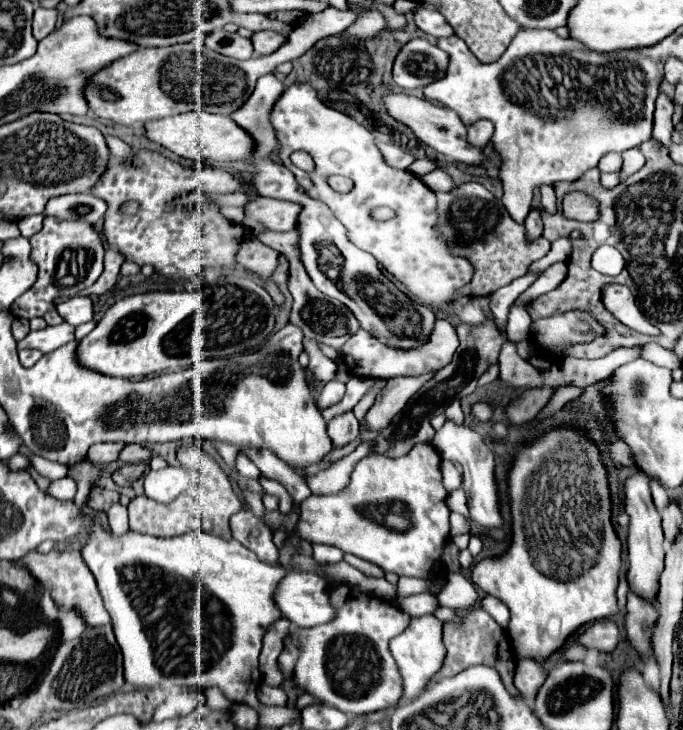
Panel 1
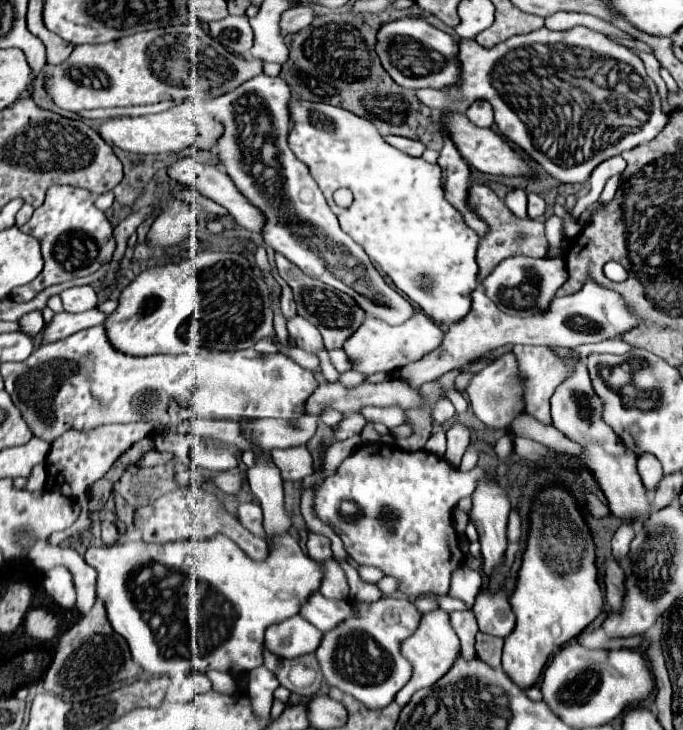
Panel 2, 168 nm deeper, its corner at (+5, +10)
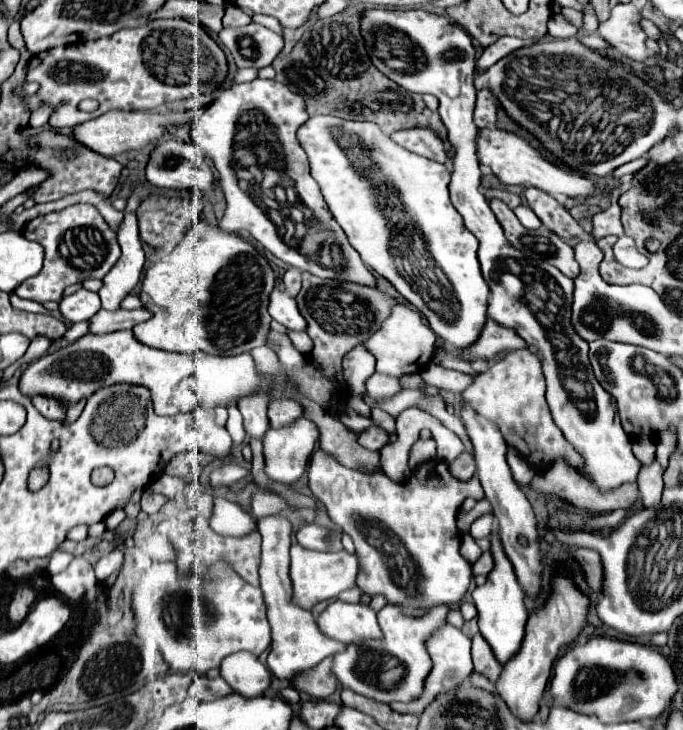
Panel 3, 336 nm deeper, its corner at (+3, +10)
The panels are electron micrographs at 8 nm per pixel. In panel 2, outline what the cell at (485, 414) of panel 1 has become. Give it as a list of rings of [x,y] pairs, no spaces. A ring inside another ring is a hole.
[[[451,390],[451,392],[449,392],[449,400],[453,402],[457,414],[463,414],[463,412],[469,408],[469,402],[467,402],[465,396],[463,396],[461,392],[457,392],[457,390]]]

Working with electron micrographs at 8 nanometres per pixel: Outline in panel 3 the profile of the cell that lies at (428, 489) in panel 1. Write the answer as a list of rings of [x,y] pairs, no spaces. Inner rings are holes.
[[[317,450],[311,458],[309,466],[309,488],[313,496],[325,504],[325,510],[329,518],[341,526],[345,534],[349,534],[355,542],[357,556],[361,560],[361,572],[357,578],[357,586],[361,588],[363,594],[367,596],[385,596],[389,604],[399,606],[407,616],[419,618],[427,614],[427,610],[441,606],[441,604],[455,604],[461,602],[465,592],[471,586],[471,564],[459,554],[459,530],[455,526],[459,506],[463,504],[465,498],[483,498],[483,490],[479,486],[479,480],[473,478],[469,482],[459,482],[455,480],[447,464],[441,460],[431,460],[417,468],[411,478],[405,484],[393,482],[387,474],[383,472],[359,472],[359,470],[349,470],[341,466],[335,456]]]

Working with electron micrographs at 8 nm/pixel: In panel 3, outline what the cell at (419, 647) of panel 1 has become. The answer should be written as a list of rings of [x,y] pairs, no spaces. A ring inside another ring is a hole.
[[[447,624],[443,626],[441,630],[437,630],[429,640],[427,640],[427,650],[429,650],[429,656],[433,660],[433,670],[425,682],[425,692],[419,700],[411,702],[411,704],[403,704],[403,702],[395,702],[395,704],[389,704],[395,712],[405,712],[405,714],[421,714],[421,710],[425,710],[425,706],[429,702],[433,702],[433,698],[437,698],[437,694],[447,694],[449,690],[457,690],[473,672],[473,662],[471,662],[471,640],[461,632],[457,630],[455,626]]]

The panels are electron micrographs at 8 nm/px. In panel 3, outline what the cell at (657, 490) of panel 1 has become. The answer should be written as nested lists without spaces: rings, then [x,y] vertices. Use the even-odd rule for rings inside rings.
[[[641,436],[633,442],[633,454],[641,464],[651,464],[655,460],[655,440],[649,436]]]

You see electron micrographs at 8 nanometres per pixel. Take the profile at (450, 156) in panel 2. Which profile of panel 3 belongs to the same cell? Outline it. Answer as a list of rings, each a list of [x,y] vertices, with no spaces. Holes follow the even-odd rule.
[[[375,8],[375,10],[365,10],[365,14],[361,16],[361,36],[365,38],[367,54],[369,54],[371,62],[377,66],[379,72],[383,72],[389,80],[397,82],[401,88],[405,88],[409,92],[411,90],[415,90],[415,92],[425,90],[429,94],[435,94],[439,98],[439,102],[441,102],[439,104],[439,114],[443,118],[443,124],[449,130],[449,142],[455,148],[453,178],[451,178],[451,186],[449,186],[451,202],[459,210],[459,214],[463,216],[467,230],[479,240],[477,256],[479,256],[479,262],[481,262],[481,272],[483,272],[483,278],[487,280],[487,284],[491,288],[489,318],[493,318],[495,322],[499,322],[505,328],[515,330],[517,336],[521,336],[527,342],[527,350],[537,354],[537,358],[541,360],[543,376],[547,380],[547,404],[551,408],[553,420],[563,430],[563,436],[585,458],[585,470],[589,472],[591,482],[597,488],[601,488],[601,490],[615,490],[615,488],[619,488],[625,482],[635,482],[637,480],[637,472],[641,468],[641,462],[631,452],[631,442],[629,442],[629,436],[625,434],[625,430],[621,426],[621,420],[617,418],[617,408],[615,408],[613,398],[601,388],[601,384],[593,376],[593,368],[591,368],[589,358],[587,358],[587,350],[589,350],[587,342],[579,338],[579,334],[573,330],[573,324],[571,324],[569,306],[573,302],[573,280],[563,276],[549,262],[533,260],[533,258],[521,254],[517,248],[513,248],[507,242],[507,238],[503,236],[503,228],[497,222],[493,210],[489,208],[487,198],[479,192],[481,170],[479,170],[477,146],[475,146],[477,126],[473,124],[475,94],[477,94],[477,90],[473,86],[475,48],[473,48],[473,42],[471,42],[469,34],[447,16],[437,16],[437,14],[431,14],[431,12],[425,12],[425,10],[381,10],[381,8]],[[383,22],[387,22],[387,26],[399,30],[401,34],[405,34],[409,38],[409,44],[411,44],[411,48],[407,50],[407,46],[401,44],[401,40],[391,40],[393,66],[389,66],[383,58],[379,58],[375,48],[373,48],[375,46],[375,38],[371,36],[371,30],[375,26],[381,26]]]

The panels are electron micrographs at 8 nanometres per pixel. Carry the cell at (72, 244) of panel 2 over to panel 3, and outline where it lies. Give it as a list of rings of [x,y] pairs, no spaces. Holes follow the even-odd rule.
[[[75,204],[65,208],[63,212],[51,212],[47,216],[39,216],[23,228],[23,236],[27,240],[39,242],[45,250],[41,272],[33,278],[27,278],[15,290],[19,298],[29,298],[35,302],[45,300],[59,302],[67,286],[83,282],[87,278],[103,278],[119,258],[119,244],[115,232],[103,220],[99,210],[91,204]]]

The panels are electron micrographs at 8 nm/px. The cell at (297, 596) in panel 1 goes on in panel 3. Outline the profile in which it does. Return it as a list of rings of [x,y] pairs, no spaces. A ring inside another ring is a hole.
[[[335,600],[319,614],[317,624],[325,636],[339,640],[343,644],[383,636],[377,624],[377,614],[363,604]]]

